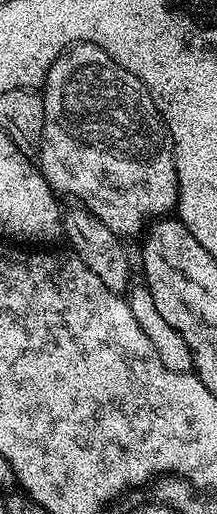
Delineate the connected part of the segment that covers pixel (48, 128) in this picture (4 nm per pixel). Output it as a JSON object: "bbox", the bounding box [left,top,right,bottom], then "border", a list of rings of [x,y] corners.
{"bbox":[37,42,179,240],"border":[[[77,42],[75,45],[67,47],[56,62],[52,62],[47,79],[43,81],[41,87],[41,97],[44,102],[44,132],[37,151],[37,165],[43,174],[43,179],[50,184],[56,195],[76,194],[79,197],[76,198],[78,205],[84,206],[90,214],[97,216],[97,220],[101,220],[101,224],[105,224],[105,228],[109,228],[123,240],[142,235],[156,218],[170,215],[176,209],[179,200],[179,181],[175,171],[175,151],[167,132],[167,125],[163,123],[163,117],[159,115],[159,109],[153,104],[151,94],[145,88],[145,84],[141,80],[137,80],[137,76],[133,76],[133,72],[121,68],[121,64],[113,61],[101,48],[88,42]]]}

